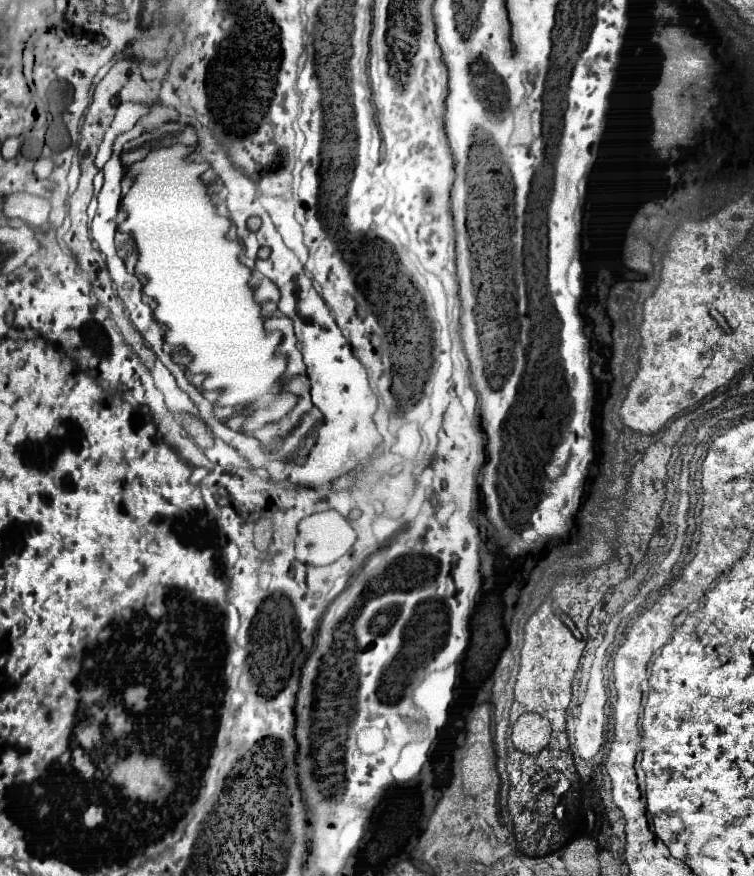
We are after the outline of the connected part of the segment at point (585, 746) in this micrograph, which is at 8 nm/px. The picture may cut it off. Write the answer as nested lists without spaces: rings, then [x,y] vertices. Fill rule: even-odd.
[[[589,682],[573,728],[575,750],[583,760],[591,760],[605,742],[605,698],[605,688],[599,682]]]

